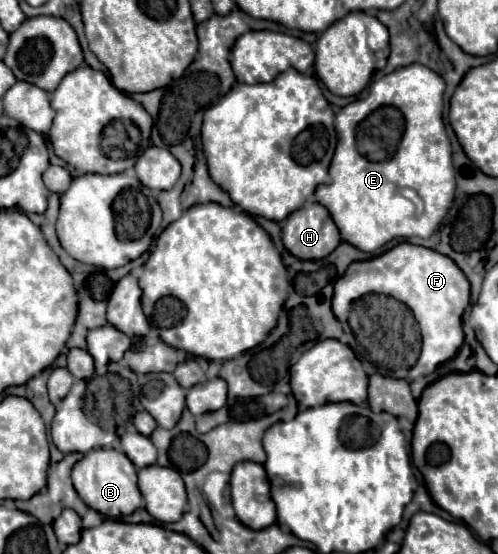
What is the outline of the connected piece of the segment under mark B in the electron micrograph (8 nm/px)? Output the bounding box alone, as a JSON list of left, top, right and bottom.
[72,449,144,517]

